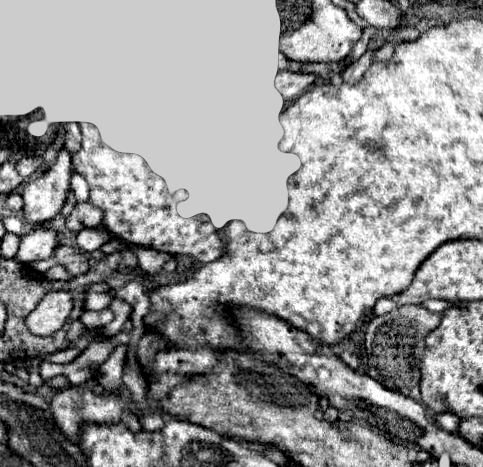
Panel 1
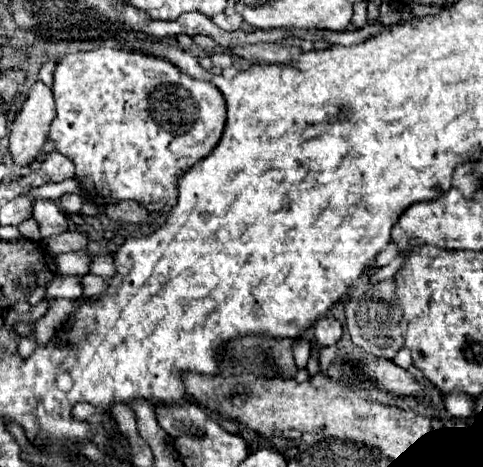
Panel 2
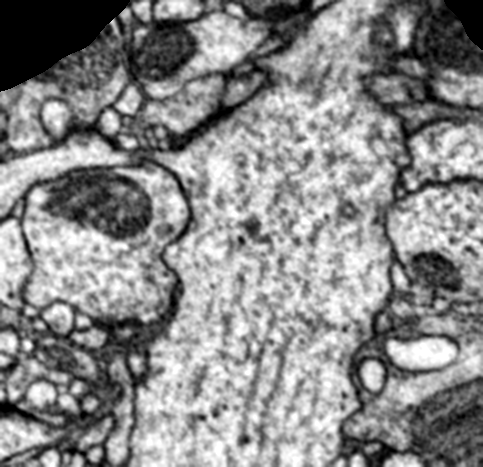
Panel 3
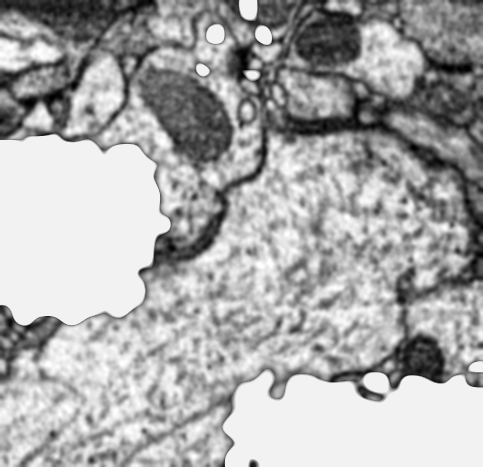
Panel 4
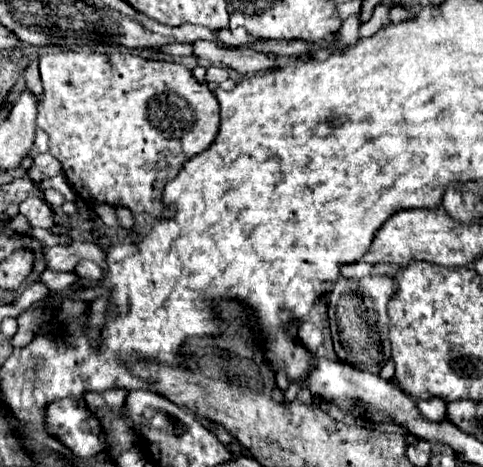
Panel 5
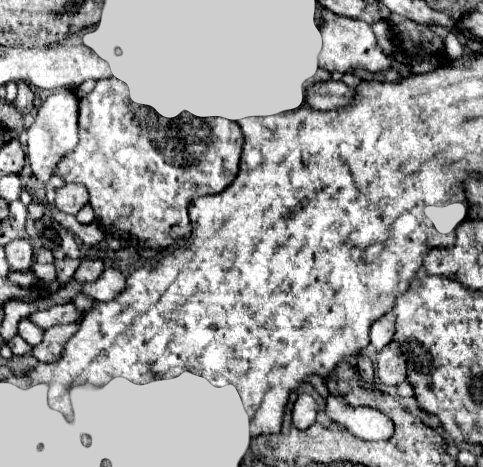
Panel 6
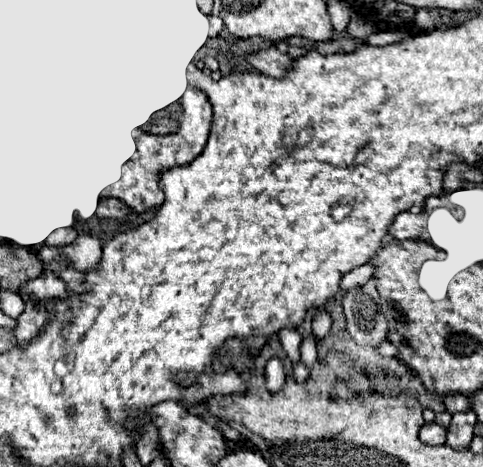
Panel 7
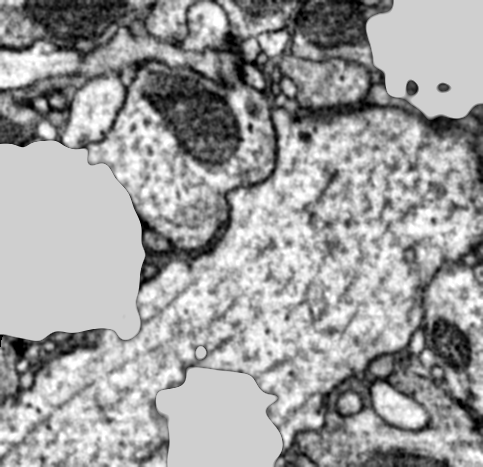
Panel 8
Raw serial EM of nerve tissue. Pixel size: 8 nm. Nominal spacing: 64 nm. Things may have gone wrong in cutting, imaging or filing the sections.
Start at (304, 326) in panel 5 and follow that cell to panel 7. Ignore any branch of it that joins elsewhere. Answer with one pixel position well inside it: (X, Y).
(322, 324)

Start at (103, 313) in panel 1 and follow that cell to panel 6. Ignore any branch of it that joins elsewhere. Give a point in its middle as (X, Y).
(66, 313)

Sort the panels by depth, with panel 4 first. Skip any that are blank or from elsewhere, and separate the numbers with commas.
4, 8, 3, 6, 7, 2, 5, 1

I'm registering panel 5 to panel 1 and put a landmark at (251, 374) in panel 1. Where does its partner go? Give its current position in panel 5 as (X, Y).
(204, 350)

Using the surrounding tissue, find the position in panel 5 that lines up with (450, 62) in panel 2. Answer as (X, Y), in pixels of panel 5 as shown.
(439, 69)

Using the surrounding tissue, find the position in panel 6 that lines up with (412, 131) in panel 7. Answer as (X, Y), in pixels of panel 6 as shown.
(440, 156)

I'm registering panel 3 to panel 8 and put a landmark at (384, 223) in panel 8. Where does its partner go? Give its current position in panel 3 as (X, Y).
(312, 200)

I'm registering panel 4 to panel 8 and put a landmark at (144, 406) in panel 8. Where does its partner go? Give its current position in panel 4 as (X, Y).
(120, 403)

